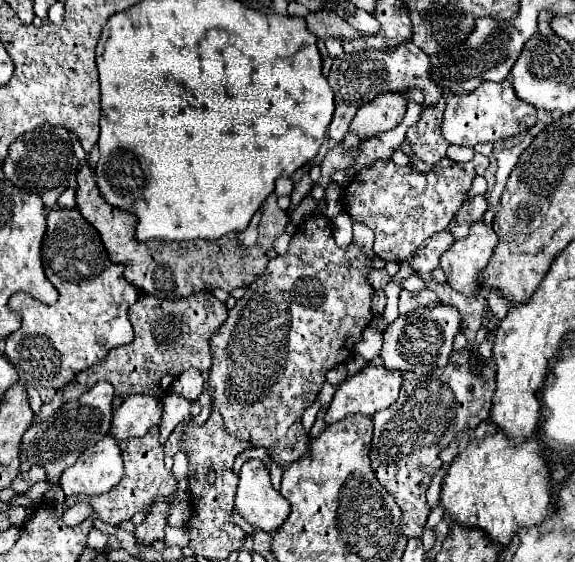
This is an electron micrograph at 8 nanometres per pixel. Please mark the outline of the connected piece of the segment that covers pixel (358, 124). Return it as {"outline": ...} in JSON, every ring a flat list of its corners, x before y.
{"outline":[[384,93,362,105,350,123,350,131,360,137,378,137,384,131,394,129,406,113,406,99,402,93]]}

